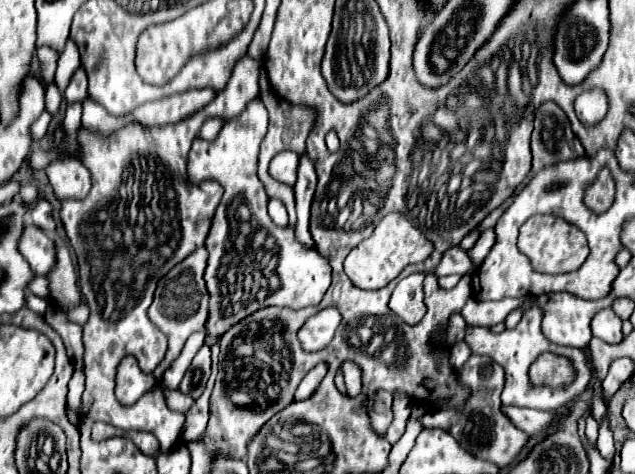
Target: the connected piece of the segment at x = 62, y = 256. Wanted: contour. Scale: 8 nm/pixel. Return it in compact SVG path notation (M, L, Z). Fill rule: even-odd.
M65 245L57 249L57 263L47 279L49 279L51 297L57 301L59 307L77 305L81 301L81 295L77 289L77 275L69 257L69 249Z

